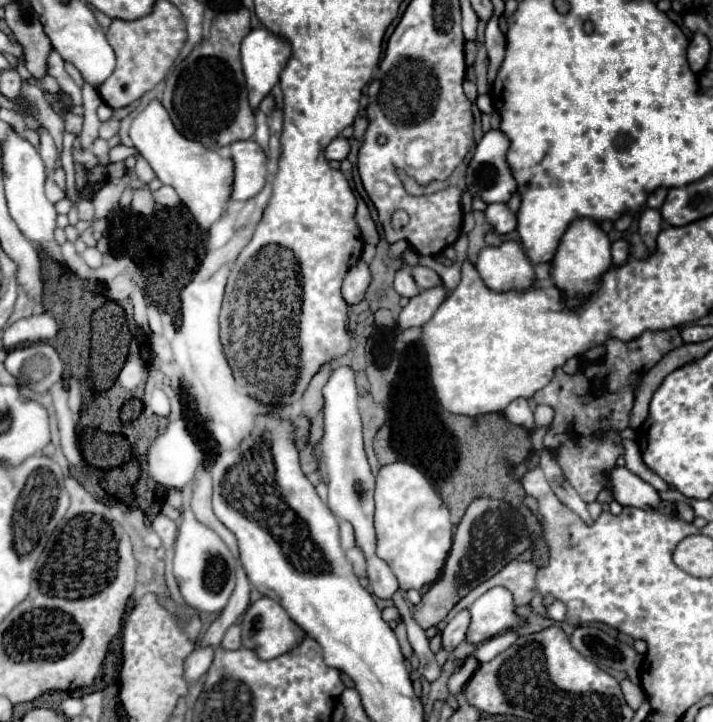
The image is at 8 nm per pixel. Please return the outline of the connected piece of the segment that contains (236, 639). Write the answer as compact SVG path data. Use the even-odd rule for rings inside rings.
M234 624L234 626L230 626L228 630L226 630L226 634L224 634L224 640L222 640L222 644L220 644L224 650L238 650L242 644L240 644L240 626L238 624Z

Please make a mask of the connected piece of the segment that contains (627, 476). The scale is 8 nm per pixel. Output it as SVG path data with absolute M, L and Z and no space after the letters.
M614 468L610 474L610 490L614 492L614 500L620 502L622 506L634 506L642 510L654 510L660 504L658 492L632 474L628 468Z

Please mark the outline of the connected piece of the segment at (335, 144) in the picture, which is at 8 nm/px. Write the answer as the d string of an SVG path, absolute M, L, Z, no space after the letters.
M336 138L330 142L330 146L326 148L326 158L328 160L344 160L350 152L350 142L346 138Z

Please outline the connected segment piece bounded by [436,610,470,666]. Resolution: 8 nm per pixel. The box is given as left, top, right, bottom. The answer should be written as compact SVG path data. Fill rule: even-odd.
M460 610L442 630L442 644L444 648L436 654L436 660L440 666L444 666L444 662L448 660L450 652L454 646L458 646L464 638L466 638L466 630L470 626L470 612L468 610Z

